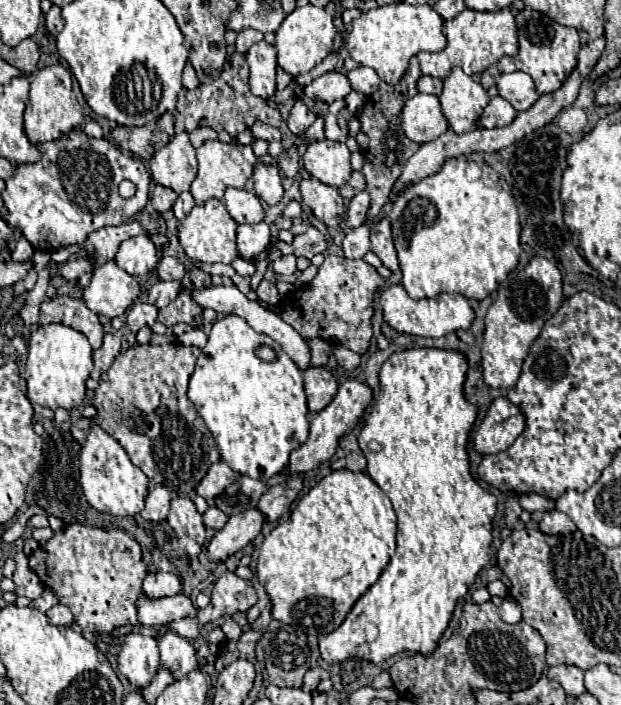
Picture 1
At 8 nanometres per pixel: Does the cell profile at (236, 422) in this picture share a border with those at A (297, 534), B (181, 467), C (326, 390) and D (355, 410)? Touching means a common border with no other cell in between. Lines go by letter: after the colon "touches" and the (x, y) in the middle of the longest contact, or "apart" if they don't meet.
A: apart
B: touches (196, 408)
C: touches (304, 392)
D: touches (302, 444)

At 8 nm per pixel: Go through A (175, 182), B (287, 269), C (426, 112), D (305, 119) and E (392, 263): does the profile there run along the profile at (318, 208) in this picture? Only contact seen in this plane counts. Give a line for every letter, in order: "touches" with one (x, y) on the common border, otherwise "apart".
A: apart
B: apart
C: apart
D: apart
E: apart

